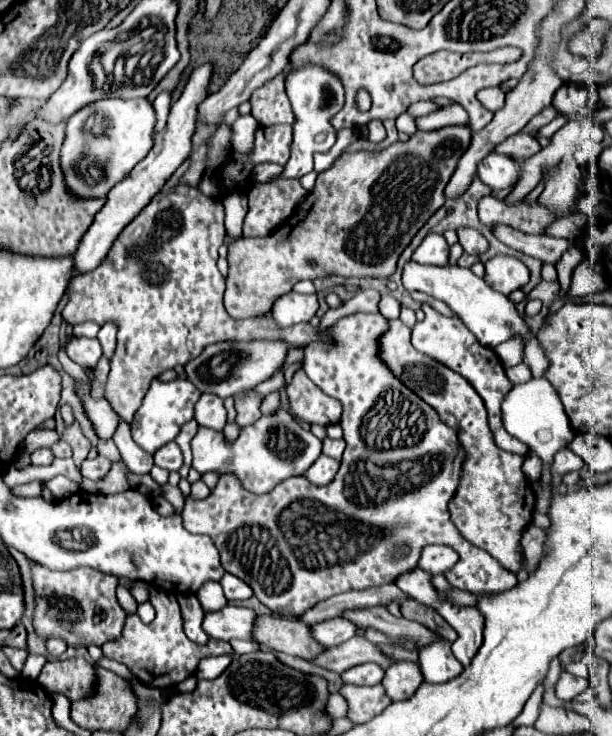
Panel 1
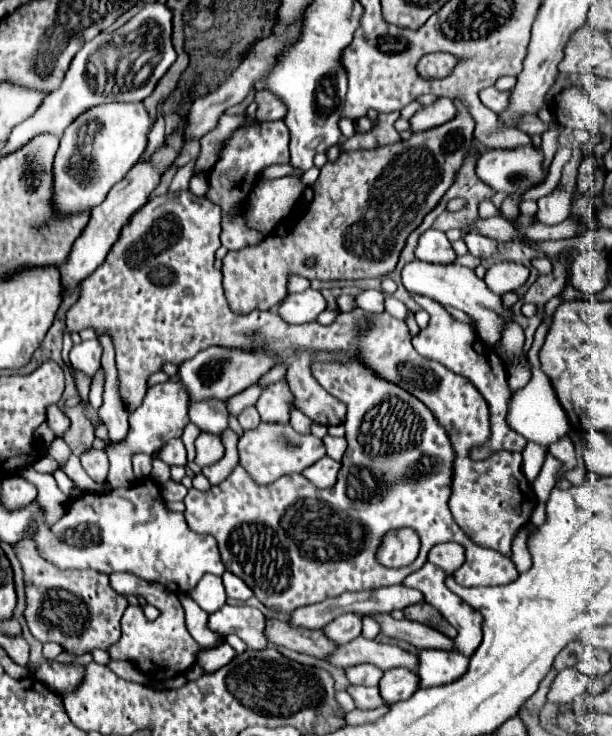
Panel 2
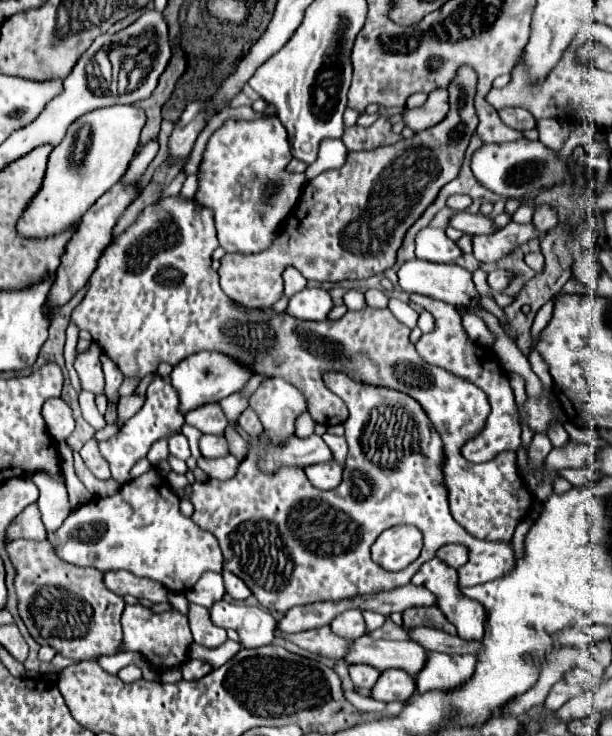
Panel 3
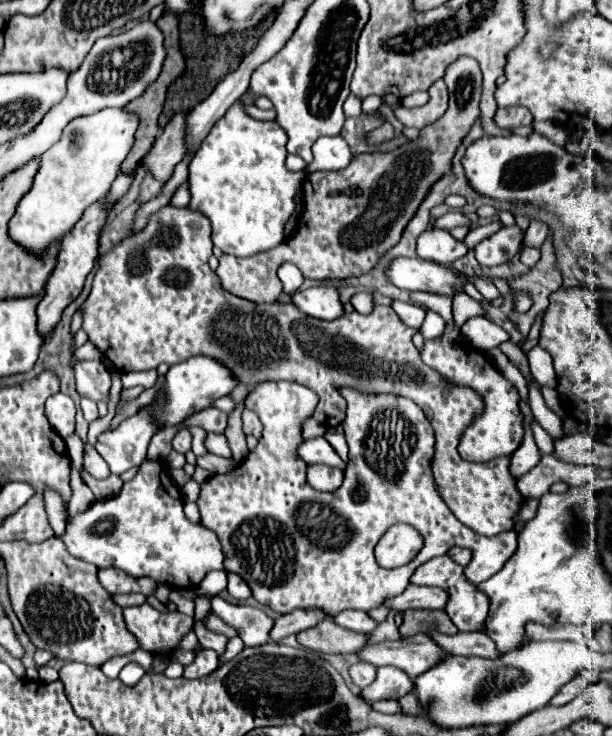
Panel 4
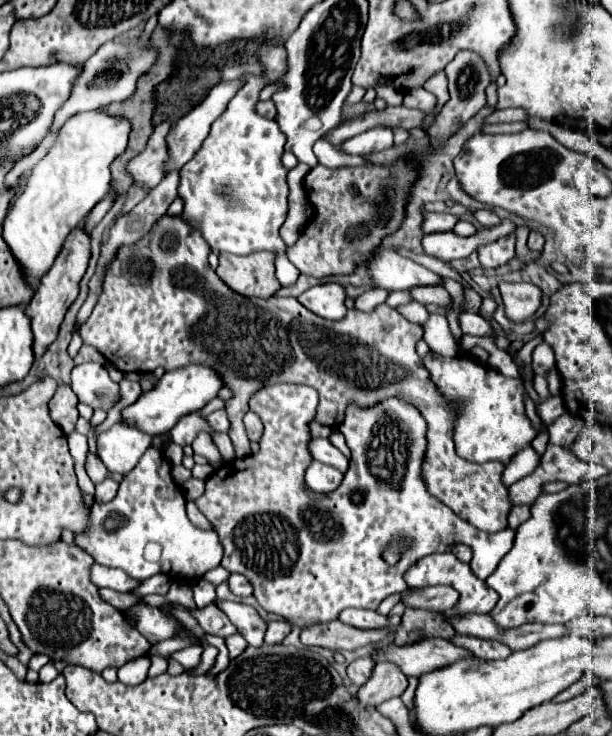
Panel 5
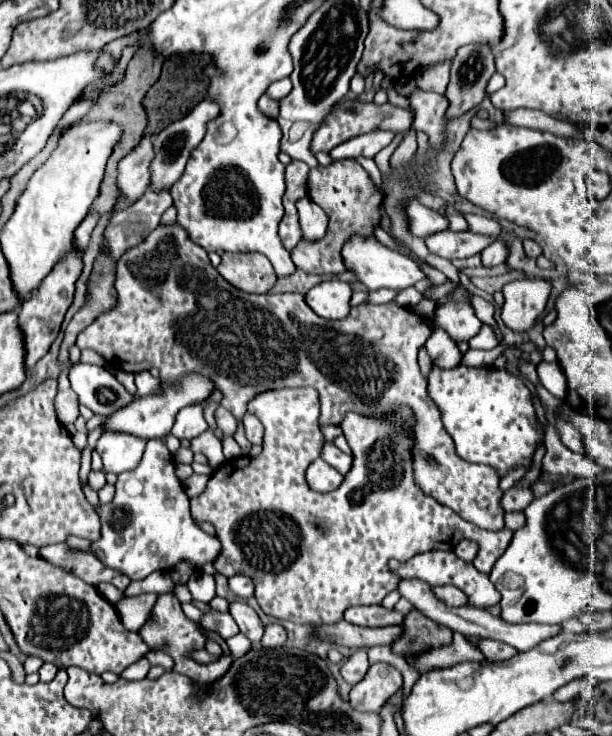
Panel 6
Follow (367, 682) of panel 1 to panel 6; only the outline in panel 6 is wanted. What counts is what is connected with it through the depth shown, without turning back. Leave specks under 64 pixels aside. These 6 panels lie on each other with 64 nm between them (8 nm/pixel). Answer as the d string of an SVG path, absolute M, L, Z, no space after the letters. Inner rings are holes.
M356 650L342 666L340 666L340 674L348 684L358 684L366 670L368 670L368 658L366 658L366 650Z

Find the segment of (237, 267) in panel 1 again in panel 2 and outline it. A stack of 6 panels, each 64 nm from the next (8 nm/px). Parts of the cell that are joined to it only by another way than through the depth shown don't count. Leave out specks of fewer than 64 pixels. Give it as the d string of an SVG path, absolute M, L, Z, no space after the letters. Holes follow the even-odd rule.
M454 98L452 102L456 106L456 116L442 126L414 132L410 140L400 140L382 148L342 152L334 164L324 164L314 186L304 190L302 198L292 208L292 214L286 216L264 242L252 248L228 252L222 260L222 282L230 308L240 314L270 310L286 298L288 274L298 274L308 280L356 280L390 274L398 264L406 238L452 186L472 146L474 118L462 100Z

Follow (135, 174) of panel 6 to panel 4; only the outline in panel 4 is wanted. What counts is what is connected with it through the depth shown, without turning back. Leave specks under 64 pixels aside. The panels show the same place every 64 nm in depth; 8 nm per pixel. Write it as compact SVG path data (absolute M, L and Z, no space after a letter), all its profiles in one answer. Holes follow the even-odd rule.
M176 114L158 134L148 154L140 160L140 168L152 174L158 182L166 182L174 170L174 166L184 158L184 118L186 114Z

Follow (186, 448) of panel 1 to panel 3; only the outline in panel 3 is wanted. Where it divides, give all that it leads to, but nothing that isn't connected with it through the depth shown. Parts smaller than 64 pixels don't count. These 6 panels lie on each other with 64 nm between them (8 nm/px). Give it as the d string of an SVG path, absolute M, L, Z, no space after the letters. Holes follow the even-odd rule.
M184 426L184 434L188 436L191 456L195 459L198 459L201 456L198 443L200 436L202 436L202 432L198 432L198 430L196 430L196 428L192 428L192 426Z

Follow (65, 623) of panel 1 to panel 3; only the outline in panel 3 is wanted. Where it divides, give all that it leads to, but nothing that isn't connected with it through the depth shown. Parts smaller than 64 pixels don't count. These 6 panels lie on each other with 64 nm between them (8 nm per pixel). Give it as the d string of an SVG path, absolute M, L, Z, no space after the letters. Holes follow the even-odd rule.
M12 540L6 542L6 552L16 570L14 588L18 596L18 614L24 620L30 636L40 646L52 646L64 658L82 662L82 660L98 660L100 656L118 654L122 648L122 624L120 616L124 610L124 600L112 594L102 580L102 572L96 568L78 568L76 564L66 564L54 556L54 544L48 540L32 542L32 540Z

